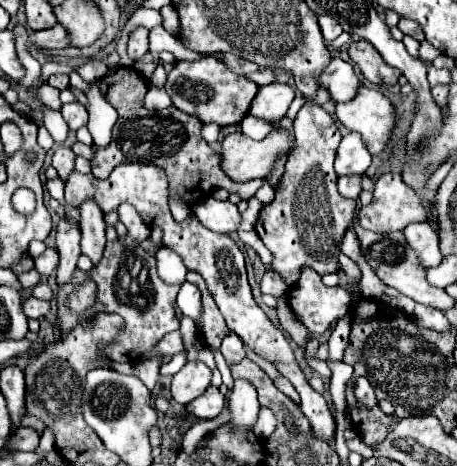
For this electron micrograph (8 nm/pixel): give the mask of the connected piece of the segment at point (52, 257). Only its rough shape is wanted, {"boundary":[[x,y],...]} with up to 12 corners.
{"boundary":[[45,249],[35,257],[41,275],[53,275],[59,263],[55,249]]}

